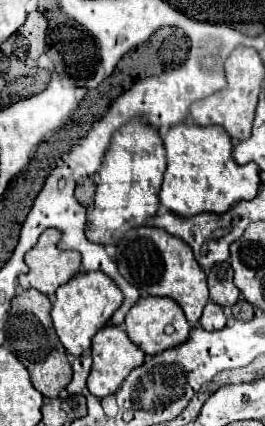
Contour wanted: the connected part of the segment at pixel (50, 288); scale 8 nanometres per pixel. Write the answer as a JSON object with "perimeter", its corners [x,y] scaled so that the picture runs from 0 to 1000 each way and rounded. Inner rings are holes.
{"perimeter":[[[166,540],[136,577],[98,596],[98,620],[113,638],[75,648],[75,671],[91,681],[136,676],[196,700],[234,667],[249,667],[279,643],[294,643],[302,596],[226,587],[219,563],[219,540]]]}

